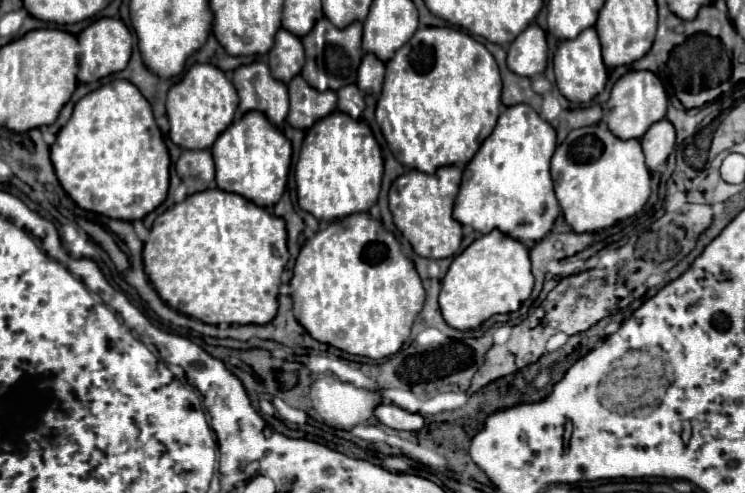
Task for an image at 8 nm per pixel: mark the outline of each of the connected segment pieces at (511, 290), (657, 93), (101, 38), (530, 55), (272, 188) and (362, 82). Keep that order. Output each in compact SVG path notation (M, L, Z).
M494 229L488 235L478 237L468 249L454 257L446 277L442 279L440 311L444 321L458 331L478 329L488 317L496 313L518 311L530 297L534 277L530 271L528 249Z
M628 71L612 87L610 99L604 109L603 121L620 139L640 139L652 123L664 119L668 108L668 95L657 75L652 71Z
M102 17L88 25L80 35L80 71L78 71L78 83L94 83L110 73L122 71L128 65L130 53L132 53L132 35L128 27L120 19L108 19Z
M530 25L508 47L508 67L516 75L534 77L538 73L544 73L546 63L548 63L546 33L538 25Z
M250 111L250 115L244 115L222 131L212 147L212 155L218 189L238 193L260 207L272 207L282 197L292 161L292 143L264 115L258 115L258 111Z
M366 55L362 59L362 67L358 69L358 87L368 93L378 97L382 91L384 83L384 63L376 55Z

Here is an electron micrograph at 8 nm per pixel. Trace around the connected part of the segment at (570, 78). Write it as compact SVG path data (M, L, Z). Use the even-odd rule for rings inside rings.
M594 27L582 31L576 39L560 43L558 51L554 53L554 73L556 73L556 85L560 93L572 101L572 103L588 103L606 87L606 65L600 55L600 41L594 31Z

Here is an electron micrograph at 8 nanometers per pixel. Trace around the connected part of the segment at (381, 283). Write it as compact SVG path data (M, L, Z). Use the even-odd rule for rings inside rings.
M356 213L328 223L310 241L306 241L296 259L290 287L294 289L294 317L316 341L368 359L384 359L402 347L410 337L412 323L422 311L426 299L414 263L402 253L396 237L368 213Z

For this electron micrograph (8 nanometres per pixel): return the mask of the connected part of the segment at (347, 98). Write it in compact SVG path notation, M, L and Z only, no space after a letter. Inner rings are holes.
M356 85L342 87L342 91L336 91L338 95L338 111L350 115L352 119L358 119L364 111L364 97Z

